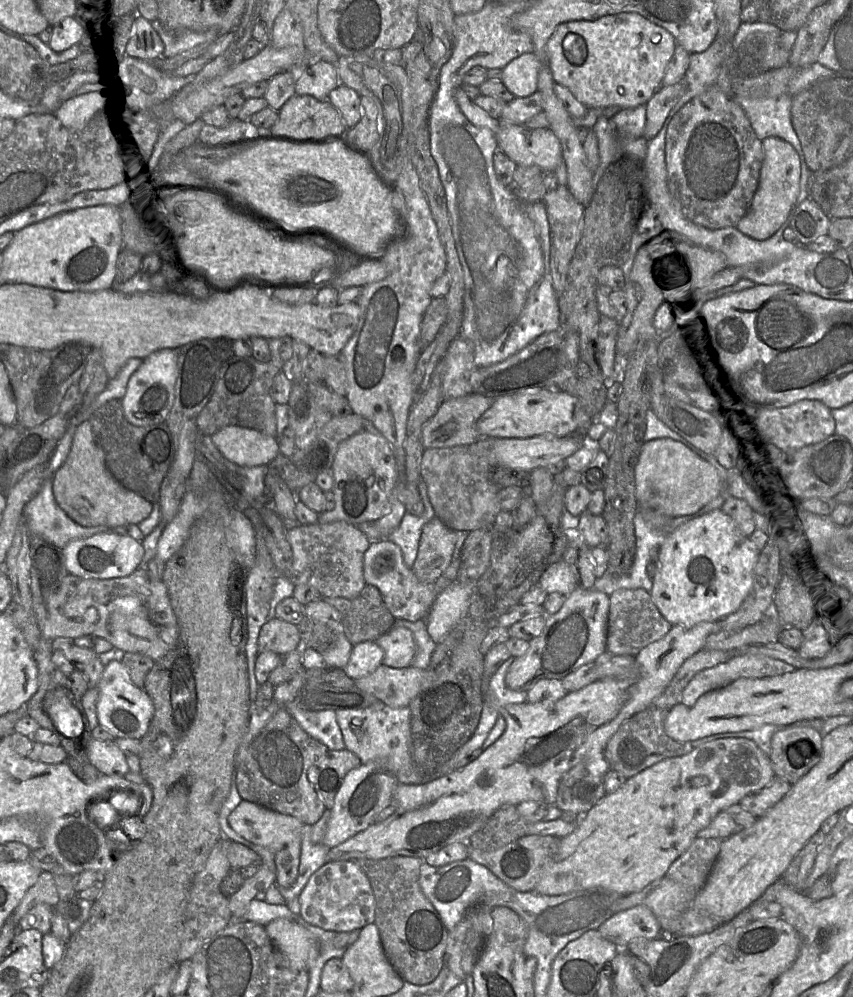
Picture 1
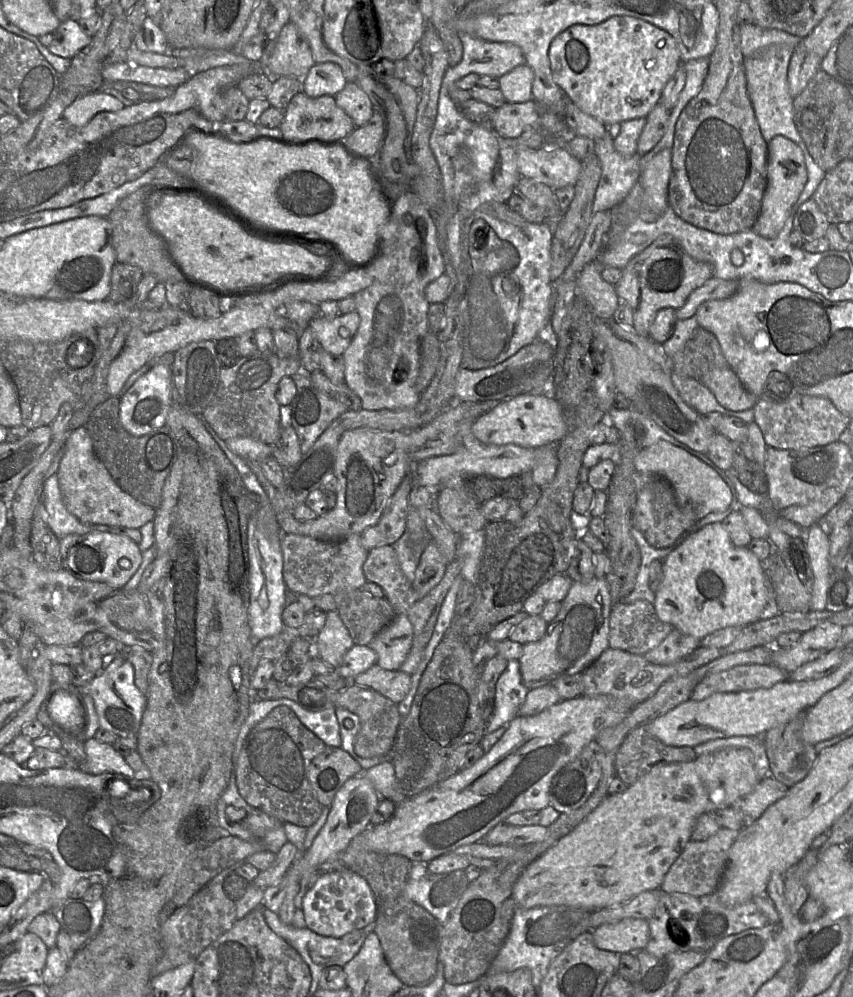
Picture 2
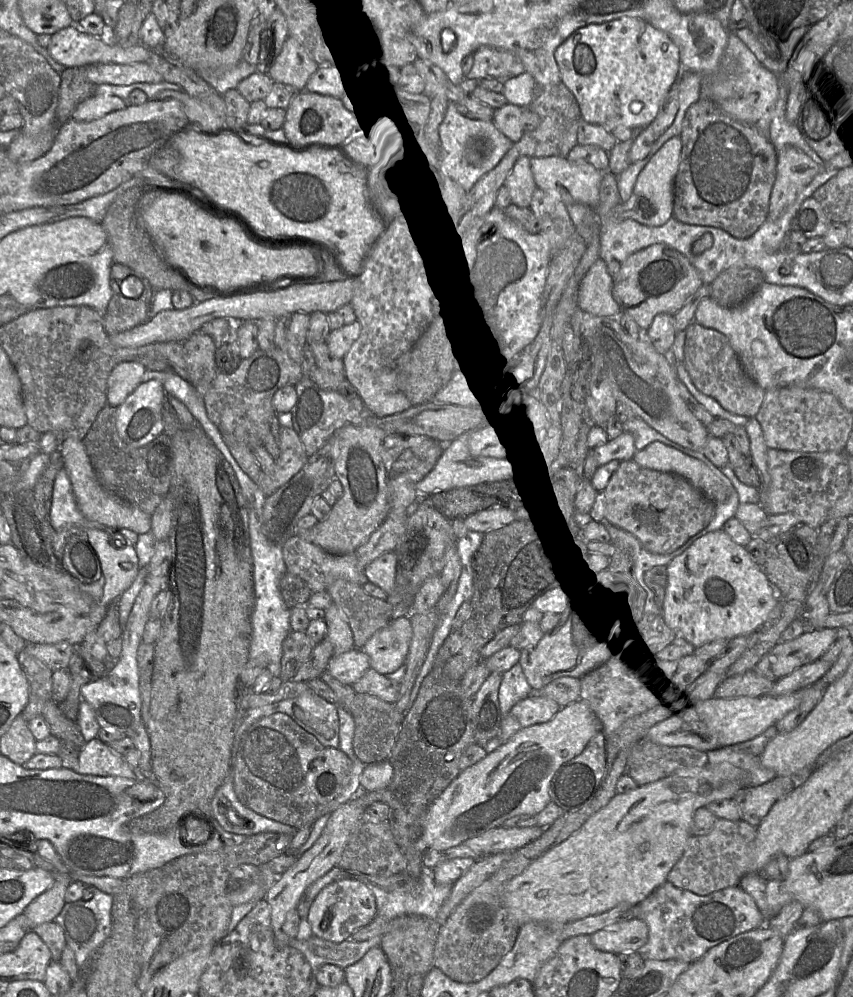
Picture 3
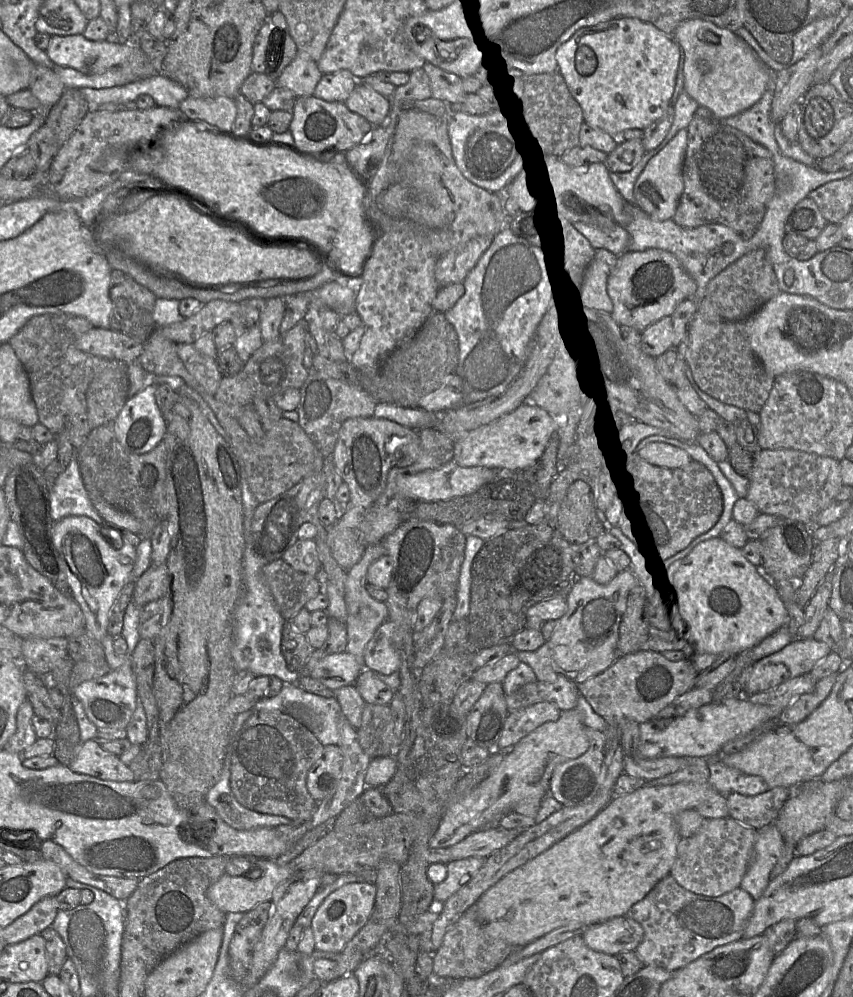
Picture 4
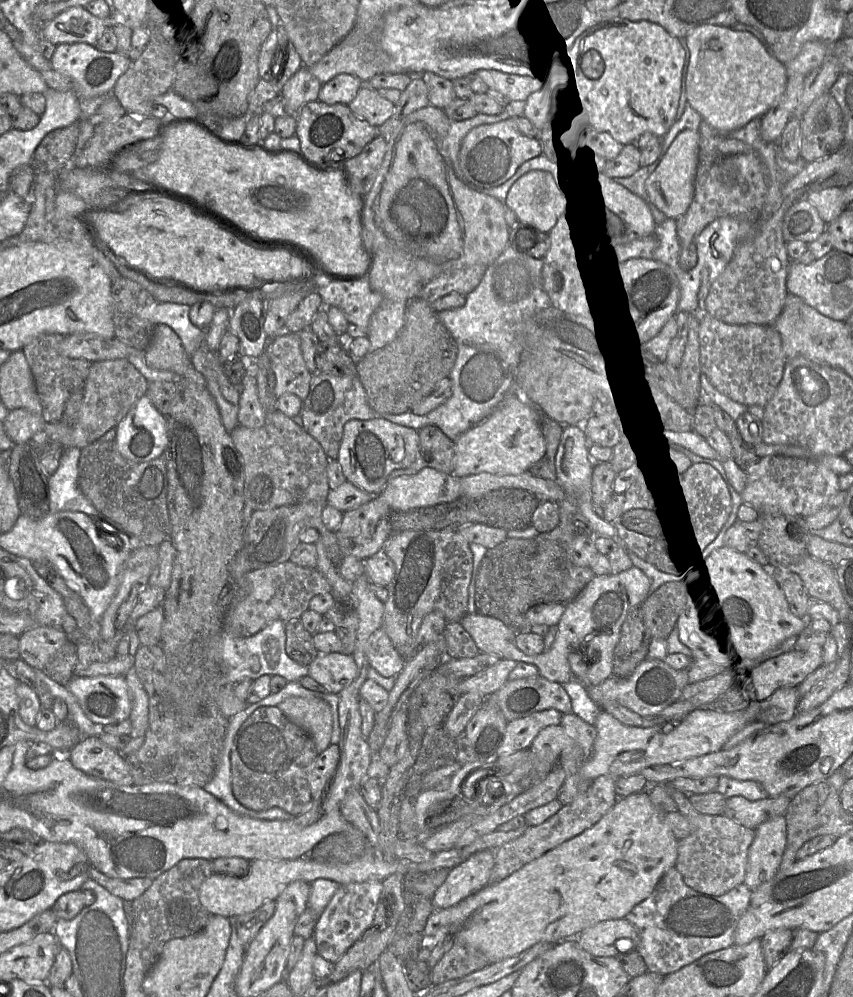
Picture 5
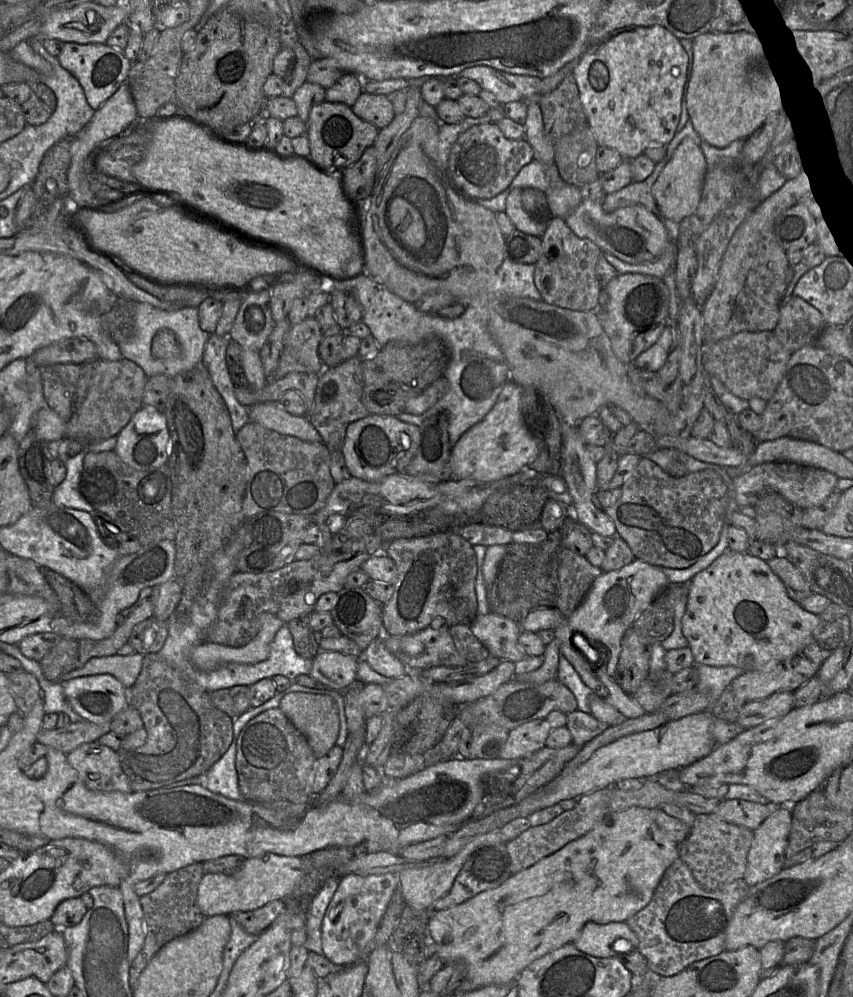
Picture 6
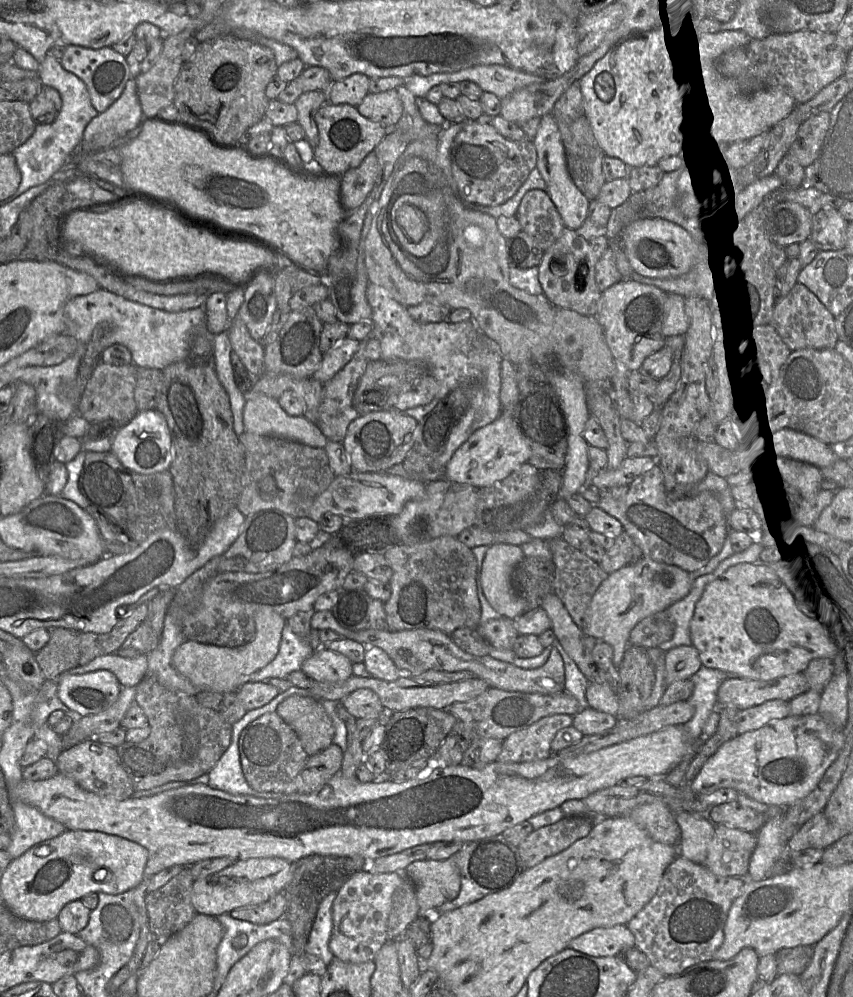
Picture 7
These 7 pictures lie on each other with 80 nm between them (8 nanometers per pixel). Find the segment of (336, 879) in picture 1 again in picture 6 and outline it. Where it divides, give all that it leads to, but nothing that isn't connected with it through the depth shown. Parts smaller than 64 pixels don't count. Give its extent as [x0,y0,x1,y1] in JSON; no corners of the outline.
[322,874,399,967]

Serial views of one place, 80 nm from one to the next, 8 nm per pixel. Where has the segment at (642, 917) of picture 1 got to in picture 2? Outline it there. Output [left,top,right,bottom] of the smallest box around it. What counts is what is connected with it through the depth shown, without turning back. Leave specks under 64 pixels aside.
[592,918,650,954]

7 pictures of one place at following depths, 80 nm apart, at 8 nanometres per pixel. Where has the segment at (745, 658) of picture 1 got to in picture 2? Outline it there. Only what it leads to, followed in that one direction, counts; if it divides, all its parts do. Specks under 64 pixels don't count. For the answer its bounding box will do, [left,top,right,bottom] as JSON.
[690,664,789,701]

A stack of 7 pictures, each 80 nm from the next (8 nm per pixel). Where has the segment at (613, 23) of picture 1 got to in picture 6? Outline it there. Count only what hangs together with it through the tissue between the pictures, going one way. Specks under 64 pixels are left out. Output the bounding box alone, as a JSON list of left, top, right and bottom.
[572,25,689,161]

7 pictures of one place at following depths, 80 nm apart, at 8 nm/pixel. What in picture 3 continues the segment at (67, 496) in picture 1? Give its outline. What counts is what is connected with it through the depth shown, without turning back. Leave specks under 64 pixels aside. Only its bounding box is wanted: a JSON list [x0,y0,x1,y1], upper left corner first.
[60,436,151,535]

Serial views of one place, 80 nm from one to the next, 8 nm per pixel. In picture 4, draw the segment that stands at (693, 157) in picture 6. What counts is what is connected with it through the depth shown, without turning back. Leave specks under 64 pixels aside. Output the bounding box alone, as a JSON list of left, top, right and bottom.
[634,129,688,221]

